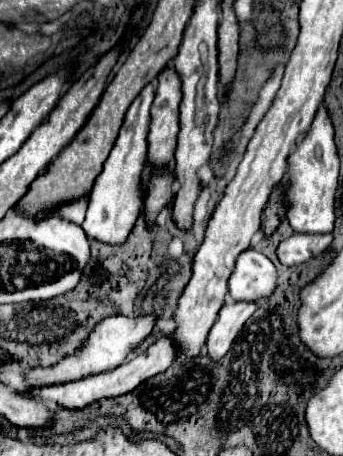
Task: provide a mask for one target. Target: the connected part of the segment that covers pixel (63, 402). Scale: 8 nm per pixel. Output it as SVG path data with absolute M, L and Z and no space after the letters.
M160 336L144 354L136 356L130 362L120 364L118 368L114 368L110 372L100 372L100 374L92 374L92 376L86 376L86 378L80 378L74 382L64 382L64 384L54 384L54 386L44 386L44 388L28 388L28 394L40 398L46 404L58 404L58 406L70 408L70 410L82 410L98 400L128 394L136 386L140 386L142 382L146 382L154 374L160 374L162 370L166 370L174 362L174 342L170 342L170 340L172 340L170 336Z

